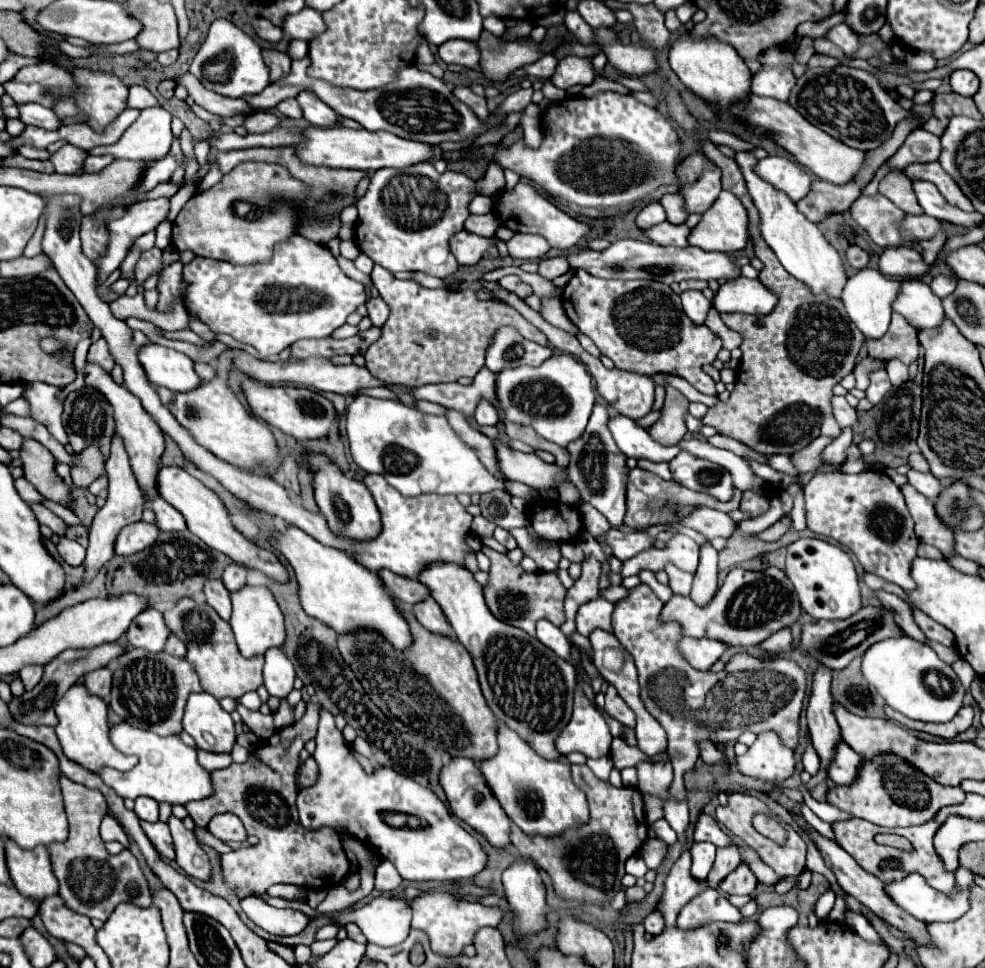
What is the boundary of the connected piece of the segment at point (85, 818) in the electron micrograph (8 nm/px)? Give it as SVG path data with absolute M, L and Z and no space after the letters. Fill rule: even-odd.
M65 775L61 777L61 791L69 819L69 837L65 843L55 843L55 847L49 847L49 855L53 873L59 879L59 895L65 905L79 915L101 921L107 921L115 907L123 901L139 907L149 907L151 891L133 853L129 849L123 849L119 855L109 855L103 839L99 837L101 819L107 815L105 797L95 789L73 783Z

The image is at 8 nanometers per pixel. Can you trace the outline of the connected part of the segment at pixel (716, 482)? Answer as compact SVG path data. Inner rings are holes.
M681 451L675 459L669 461L669 469L677 483L693 491L709 493L721 501L729 501L733 495L731 475L725 467L719 467L717 463Z

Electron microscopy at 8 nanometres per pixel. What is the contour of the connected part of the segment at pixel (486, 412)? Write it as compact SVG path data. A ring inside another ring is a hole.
M481 399L475 409L475 419L479 425L497 425L499 415L497 415L497 409L487 399Z

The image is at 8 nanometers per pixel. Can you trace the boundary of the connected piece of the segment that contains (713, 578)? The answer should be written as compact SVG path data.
M705 541L699 545L699 567L693 579L693 589L691 589L691 599L695 603L703 605L711 595L717 591L717 563L719 563L719 551L711 545L711 541Z

